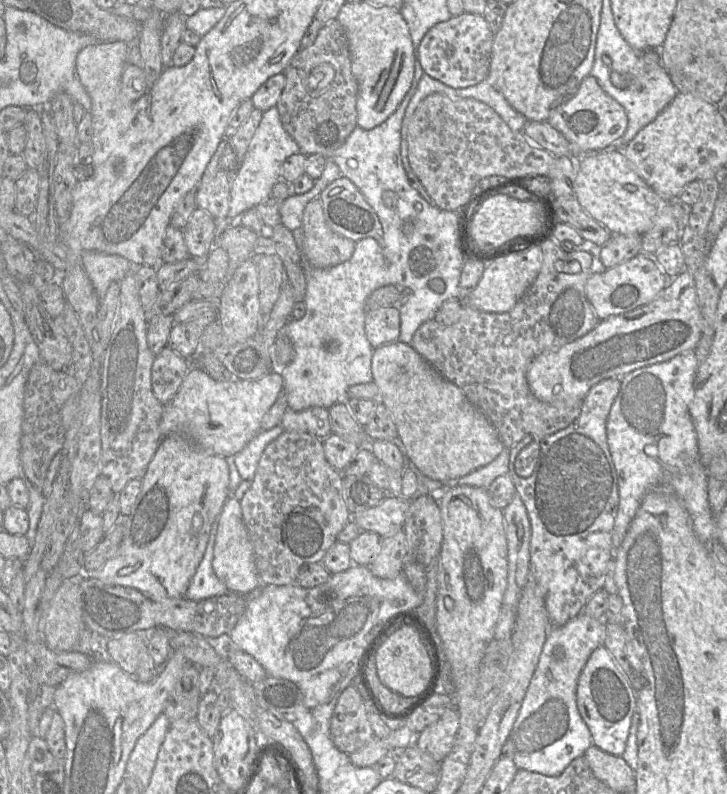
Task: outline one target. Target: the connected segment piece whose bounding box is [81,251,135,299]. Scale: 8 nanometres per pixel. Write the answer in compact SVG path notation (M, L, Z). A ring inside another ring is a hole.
M82 251L82 265L102 299L112 282L120 282L135 266L125 257L97 251Z

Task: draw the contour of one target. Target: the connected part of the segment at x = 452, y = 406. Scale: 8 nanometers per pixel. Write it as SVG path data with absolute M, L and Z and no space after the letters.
M398 340L374 349L371 368L373 382L379 389L379 402L390 412L407 458L425 477L441 483L454 483L492 462L505 448L488 417L470 402L458 386L433 368L411 344Z

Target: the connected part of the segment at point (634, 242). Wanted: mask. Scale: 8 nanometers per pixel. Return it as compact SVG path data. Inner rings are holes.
M613 234L598 252L598 261L605 268L611 268L633 258L641 252L642 235Z

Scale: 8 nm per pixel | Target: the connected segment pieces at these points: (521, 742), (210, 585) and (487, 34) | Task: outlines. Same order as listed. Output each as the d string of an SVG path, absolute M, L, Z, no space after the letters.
M583 612L562 626L551 626L503 748L503 754L514 761L518 770L557 776L593 745L591 732L577 707L576 691L583 667L592 652L604 645L605 637L605 621Z
M218 519L212 524L204 556L186 591L185 597L190 600L200 601L230 592L213 570L212 563L214 559L214 546L217 530Z
M463 12L459 16L452 16L449 20L434 25L422 38L417 48L417 57L424 73L432 78L452 88L468 88L487 79L494 35L483 15Z

